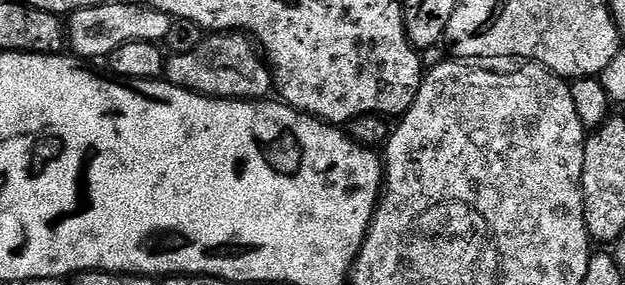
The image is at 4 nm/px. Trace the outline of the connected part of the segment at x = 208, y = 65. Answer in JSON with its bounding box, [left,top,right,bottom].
[165,32,274,100]

